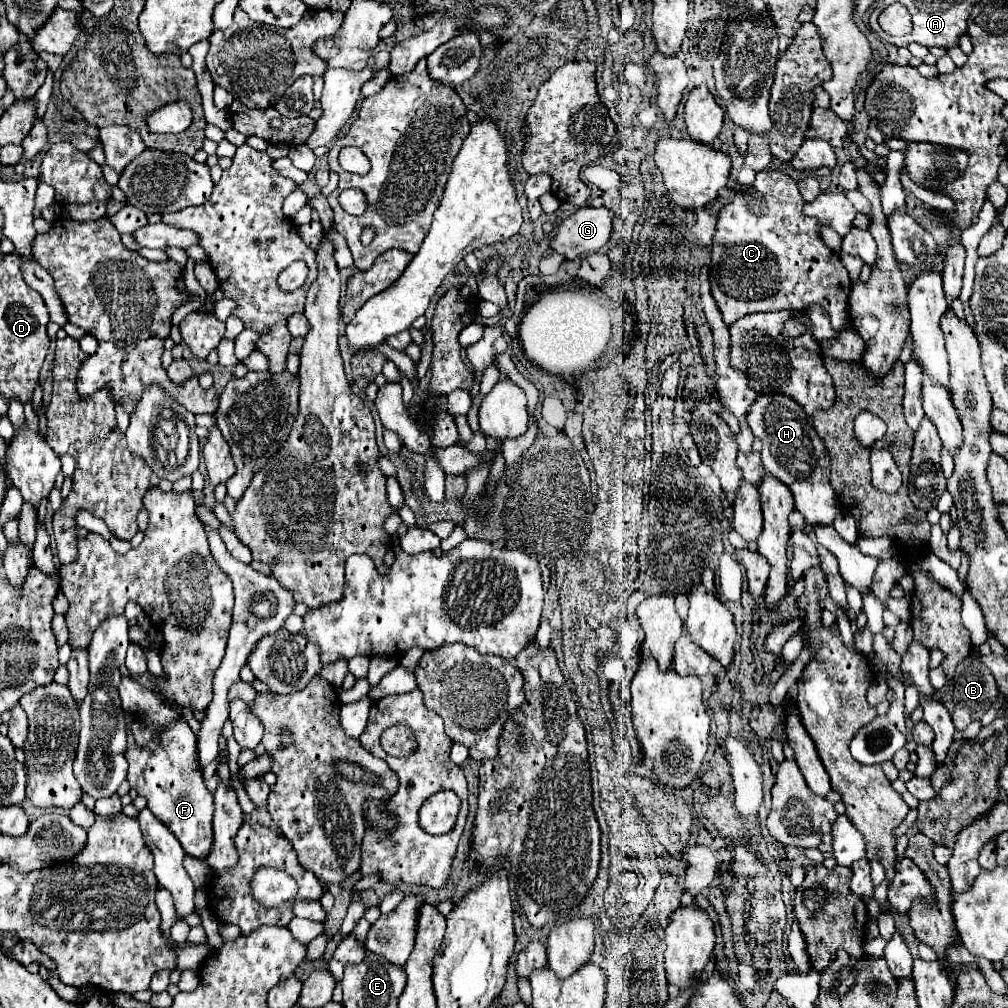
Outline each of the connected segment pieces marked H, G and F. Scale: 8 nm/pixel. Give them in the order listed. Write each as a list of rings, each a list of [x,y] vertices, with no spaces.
[[[759,395],[753,403],[747,423],[755,437],[763,441],[761,459],[767,473],[783,481],[795,497],[795,509],[803,515],[807,527],[829,525],[833,527],[835,515],[841,511],[837,493],[829,483],[829,455],[811,425],[811,417],[805,415],[797,401],[783,395]]]
[[[581,207],[571,217],[563,219],[557,235],[551,239],[551,249],[565,259],[599,251],[609,241],[611,219],[613,213],[607,207]]]
[[[177,719],[173,725],[157,729],[157,735],[159,739],[151,745],[137,747],[129,731],[129,745],[125,751],[129,761],[127,781],[139,795],[147,797],[147,807],[171,829],[187,855],[207,859],[209,849],[213,847],[213,793],[205,787],[197,767],[197,735],[189,729],[185,719]]]

